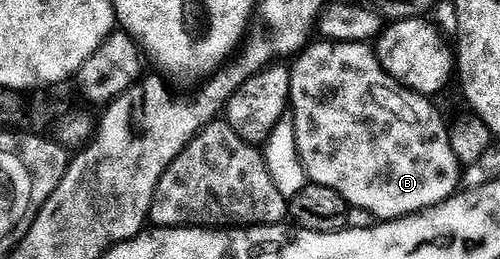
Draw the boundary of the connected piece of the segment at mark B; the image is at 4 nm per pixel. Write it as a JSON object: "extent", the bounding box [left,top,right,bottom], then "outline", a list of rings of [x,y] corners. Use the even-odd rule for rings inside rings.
{"extent":[289,39,461,222],"outline":[[[320,39],[320,44],[316,42],[308,43],[307,47],[294,57],[290,65],[291,74],[291,103],[289,105],[290,115],[295,121],[295,137],[297,138],[297,150],[303,163],[303,169],[307,172],[307,178],[310,183],[329,186],[329,190],[337,190],[341,198],[352,209],[360,208],[363,212],[368,212],[379,222],[389,220],[402,220],[404,216],[413,216],[416,212],[424,212],[426,208],[436,208],[446,200],[451,199],[460,191],[459,171],[461,165],[457,154],[453,154],[453,146],[449,135],[449,128],[446,123],[435,124],[435,116],[431,113],[432,101],[423,96],[420,92],[415,92],[411,88],[394,80],[387,71],[381,66],[376,49],[370,43],[355,43],[353,41],[335,41]]]}

